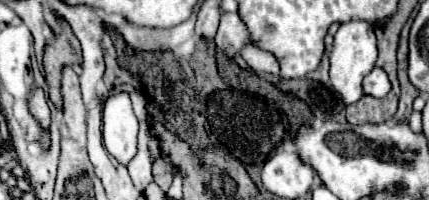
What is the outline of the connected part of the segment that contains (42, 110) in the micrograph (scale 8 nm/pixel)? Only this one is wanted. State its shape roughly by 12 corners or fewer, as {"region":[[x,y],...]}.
{"region":[[33,90],[29,110],[43,128],[49,126],[49,106],[41,90]]}

